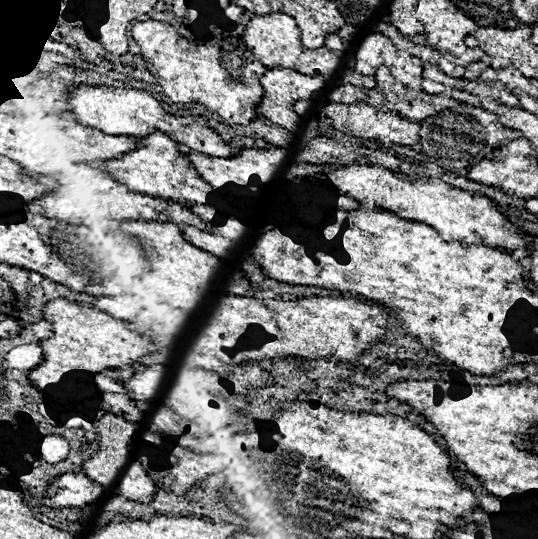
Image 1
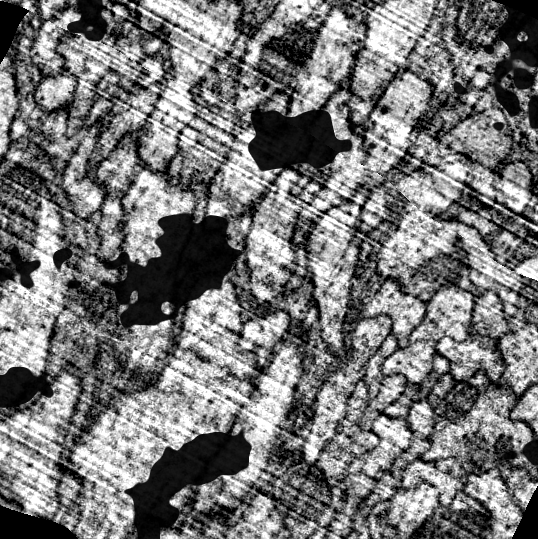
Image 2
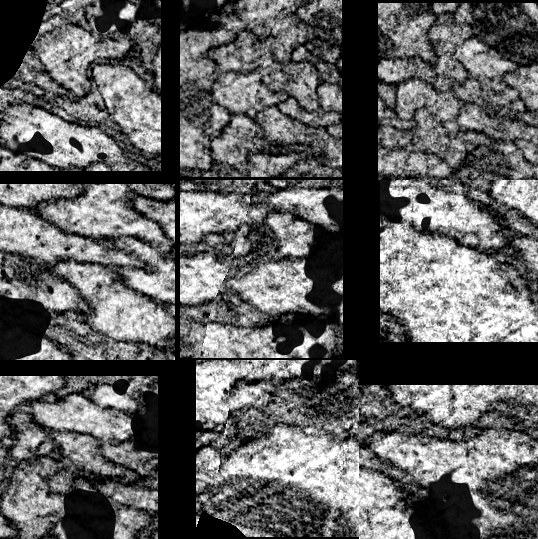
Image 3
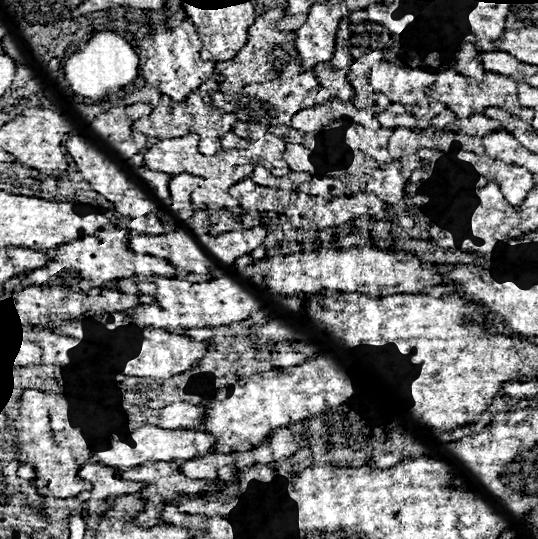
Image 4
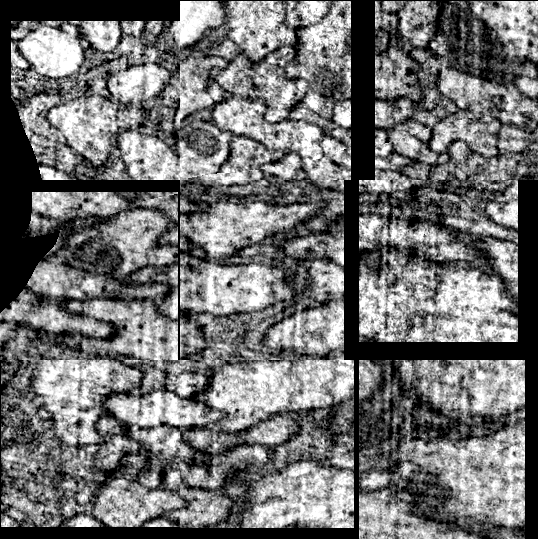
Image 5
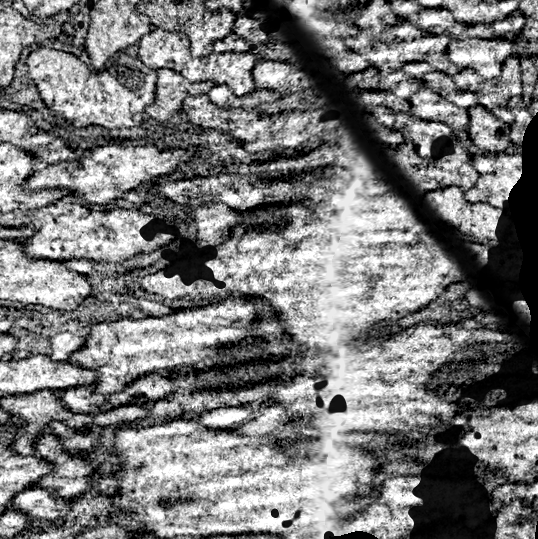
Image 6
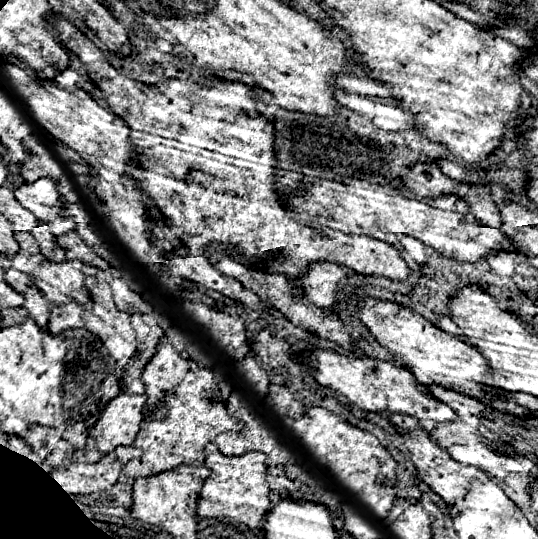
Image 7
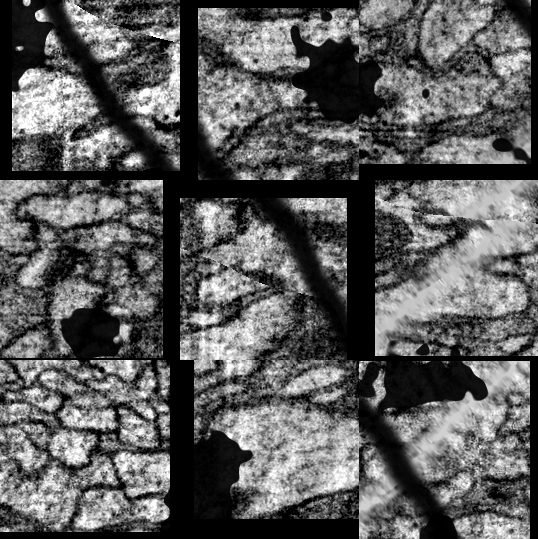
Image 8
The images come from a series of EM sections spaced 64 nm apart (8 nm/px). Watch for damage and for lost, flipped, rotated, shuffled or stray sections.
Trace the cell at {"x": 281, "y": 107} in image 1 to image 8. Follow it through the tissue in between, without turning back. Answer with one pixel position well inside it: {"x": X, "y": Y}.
{"x": 517, "y": 70}

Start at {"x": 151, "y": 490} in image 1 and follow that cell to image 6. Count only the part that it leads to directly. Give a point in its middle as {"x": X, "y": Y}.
{"x": 37, "y": 504}

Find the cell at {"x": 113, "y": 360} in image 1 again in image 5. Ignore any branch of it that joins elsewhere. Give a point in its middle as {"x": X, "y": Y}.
{"x": 73, "y": 379}

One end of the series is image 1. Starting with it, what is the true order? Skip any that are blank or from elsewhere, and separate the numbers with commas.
1, 2, 3, 4, 5, 6, 7, 8

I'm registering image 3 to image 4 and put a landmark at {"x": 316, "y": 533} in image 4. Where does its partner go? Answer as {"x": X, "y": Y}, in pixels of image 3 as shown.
{"x": 250, "y": 484}

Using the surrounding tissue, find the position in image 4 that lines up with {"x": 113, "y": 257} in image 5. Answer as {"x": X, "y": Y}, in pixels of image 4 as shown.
{"x": 71, "y": 274}

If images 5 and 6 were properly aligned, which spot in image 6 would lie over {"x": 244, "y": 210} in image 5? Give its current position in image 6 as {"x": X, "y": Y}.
{"x": 136, "y": 155}

